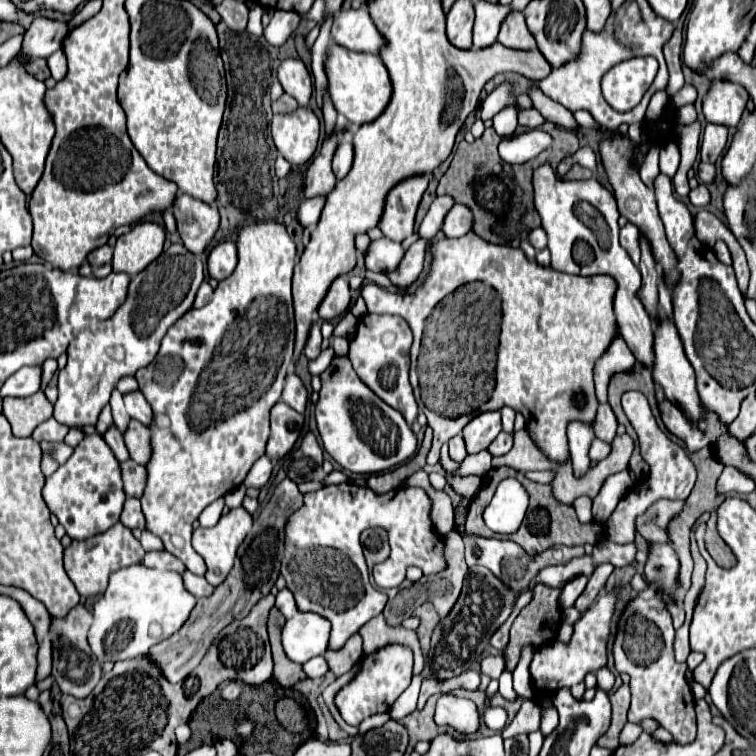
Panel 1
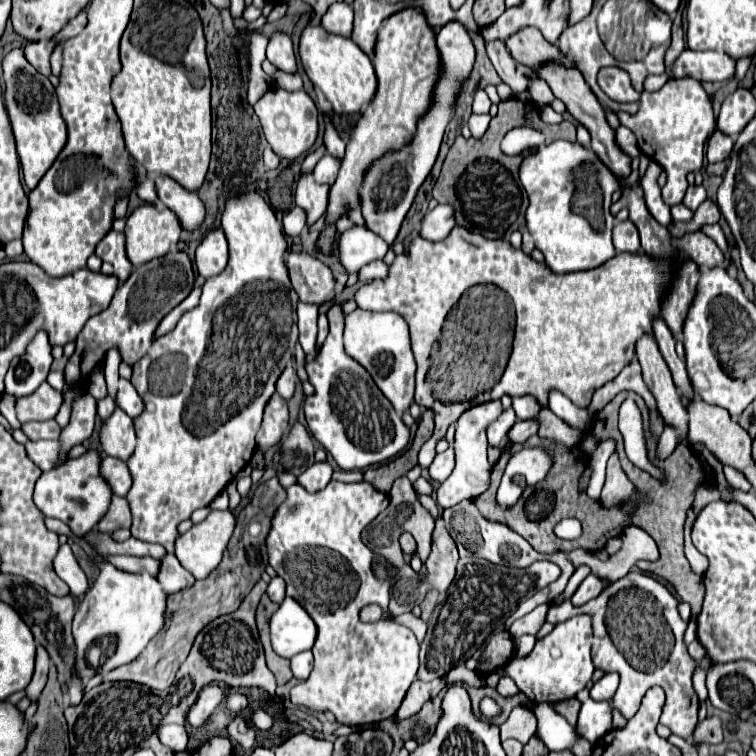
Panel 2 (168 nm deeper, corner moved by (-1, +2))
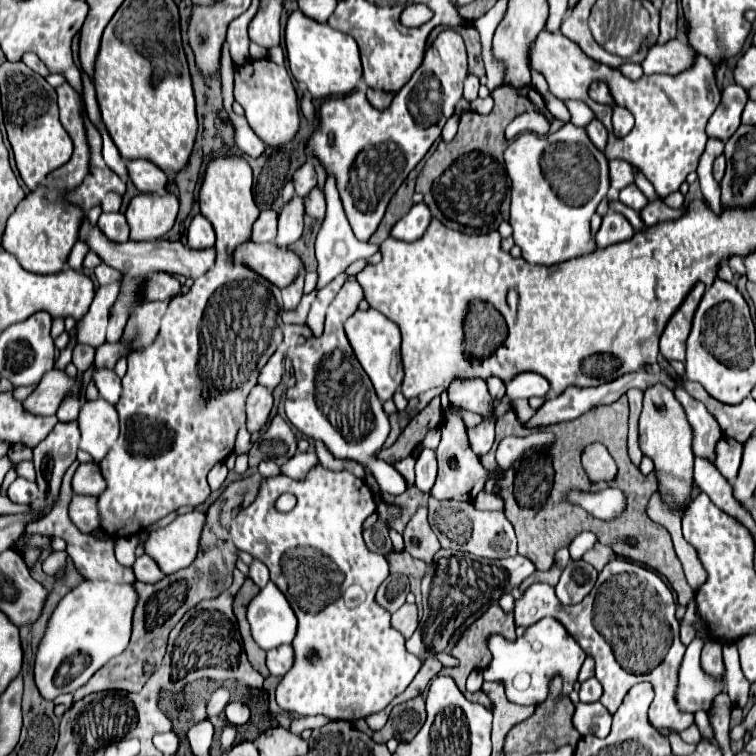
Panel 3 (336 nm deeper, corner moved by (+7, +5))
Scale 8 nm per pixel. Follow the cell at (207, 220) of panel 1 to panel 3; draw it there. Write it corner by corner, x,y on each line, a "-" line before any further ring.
140,159
130,161
128,163
128,173
130,173
130,179
134,181
138,191
150,193
150,195
168,193
168,177
154,163
140,161

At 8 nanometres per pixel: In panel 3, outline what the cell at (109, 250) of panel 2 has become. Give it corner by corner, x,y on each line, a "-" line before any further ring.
102,213
98,227
102,229
102,233
106,233
106,237
110,237
110,241
122,243
128,239
128,223
122,213

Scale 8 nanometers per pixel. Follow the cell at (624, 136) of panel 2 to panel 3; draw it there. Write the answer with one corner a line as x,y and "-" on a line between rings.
594,119
594,121
586,127
586,131
588,131
590,141
594,141
594,145
598,145
598,149
606,151
606,145
608,145
608,131
606,131
606,127
604,127
598,119

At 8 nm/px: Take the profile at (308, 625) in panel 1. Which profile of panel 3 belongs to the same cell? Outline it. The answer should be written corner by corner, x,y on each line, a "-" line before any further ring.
268,583
248,605
248,623
252,627
254,641
264,651
292,643
298,629
294,611
274,583

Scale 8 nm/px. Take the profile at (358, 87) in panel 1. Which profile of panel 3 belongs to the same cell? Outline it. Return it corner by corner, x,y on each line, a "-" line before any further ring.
294,11
288,19
286,51
294,79
302,83
318,101
352,93
362,79
362,65
356,41
342,31
334,31
328,23
318,23
306,17
302,11

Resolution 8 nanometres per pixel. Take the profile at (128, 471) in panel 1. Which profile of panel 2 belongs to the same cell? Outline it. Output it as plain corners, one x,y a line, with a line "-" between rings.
104,456
100,462
100,476
108,482
112,494
126,496
130,490
130,472
124,460
114,460
112,456

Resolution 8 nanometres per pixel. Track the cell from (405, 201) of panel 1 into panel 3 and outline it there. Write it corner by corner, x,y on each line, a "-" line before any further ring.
444,29
426,51
418,73
396,93
386,111
374,109
362,91
346,97
330,97
322,103
320,125
308,145
326,171
336,175
346,217
360,241
368,241
376,233
390,199
440,137
444,123
452,117
462,97
466,75
464,39
454,29

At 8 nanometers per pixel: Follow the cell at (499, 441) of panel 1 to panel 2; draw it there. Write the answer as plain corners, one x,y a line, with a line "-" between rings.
520,420
520,422
516,422
514,426
512,426
512,430
508,432
508,438
512,440
512,442
526,442
532,434
536,434
538,432
538,420

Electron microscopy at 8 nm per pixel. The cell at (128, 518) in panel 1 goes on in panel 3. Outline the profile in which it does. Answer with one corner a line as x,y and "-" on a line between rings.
72,495
70,501
70,521
82,531
92,533
98,529
98,497
92,495

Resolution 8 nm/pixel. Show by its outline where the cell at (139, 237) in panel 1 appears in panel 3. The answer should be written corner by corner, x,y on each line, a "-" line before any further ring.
136,195
128,209
126,221
132,241
154,241
164,237
176,221
178,199
174,195

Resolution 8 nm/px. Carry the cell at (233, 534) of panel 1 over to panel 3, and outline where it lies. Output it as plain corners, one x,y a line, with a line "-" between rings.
202,511
178,515
168,527
152,531
144,549
168,575
186,569
198,555
204,523
206,515

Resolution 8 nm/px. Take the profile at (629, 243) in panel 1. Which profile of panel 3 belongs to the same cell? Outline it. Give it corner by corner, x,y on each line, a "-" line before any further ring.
610,211
602,219
602,227
596,233
596,243
598,247
610,247
614,243
628,241
632,235
634,235
634,229
628,223
628,219
622,213

